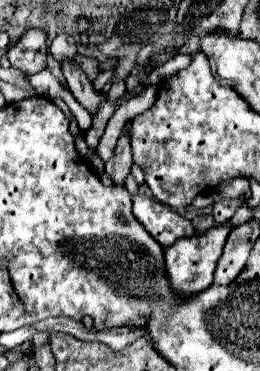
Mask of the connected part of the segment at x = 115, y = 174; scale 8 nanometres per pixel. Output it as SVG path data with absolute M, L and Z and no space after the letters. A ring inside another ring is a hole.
M124 130L120 134L120 140L116 142L116 152L112 160L106 162L106 174L114 180L116 186L124 184L124 178L130 174L132 166L132 150L130 150L130 134Z

